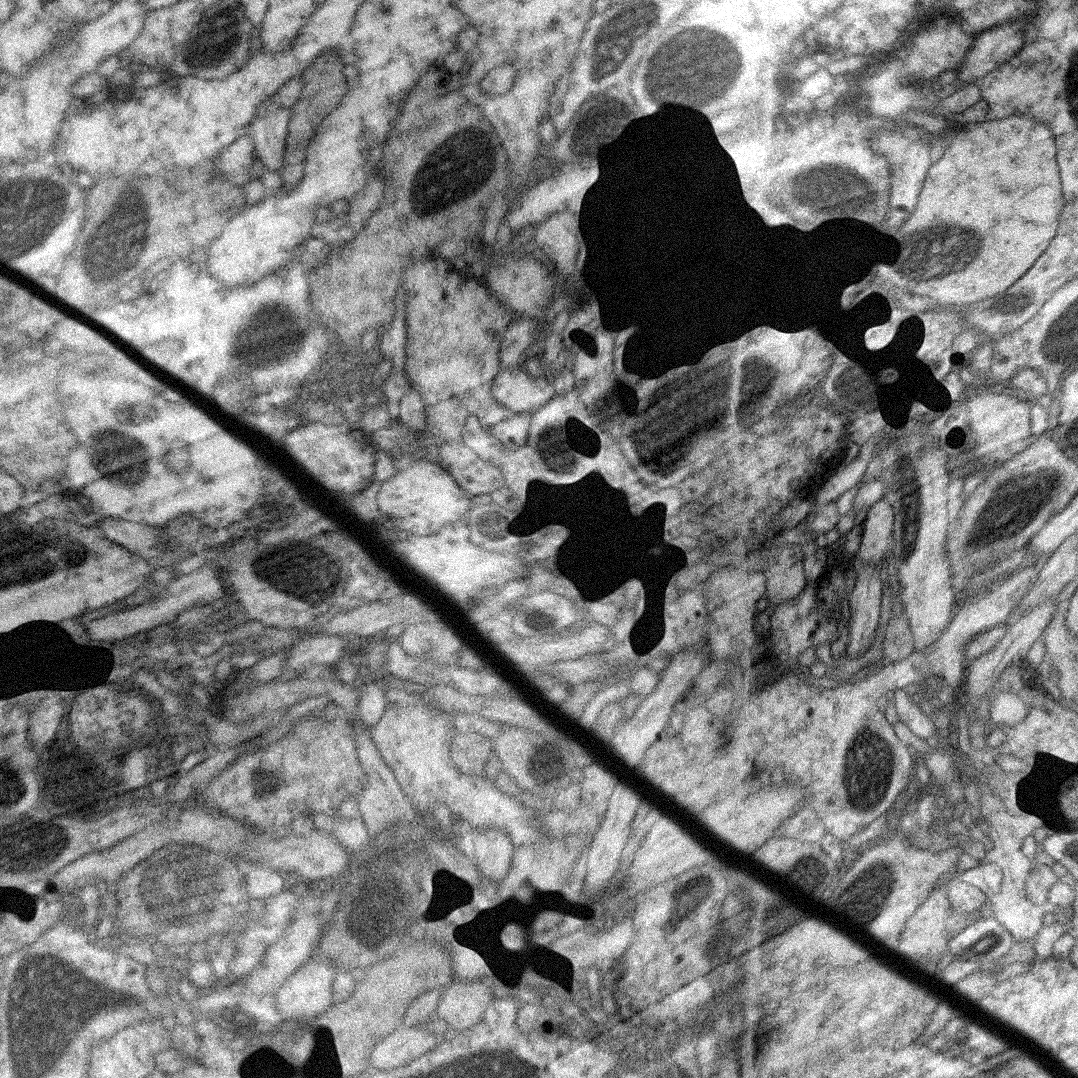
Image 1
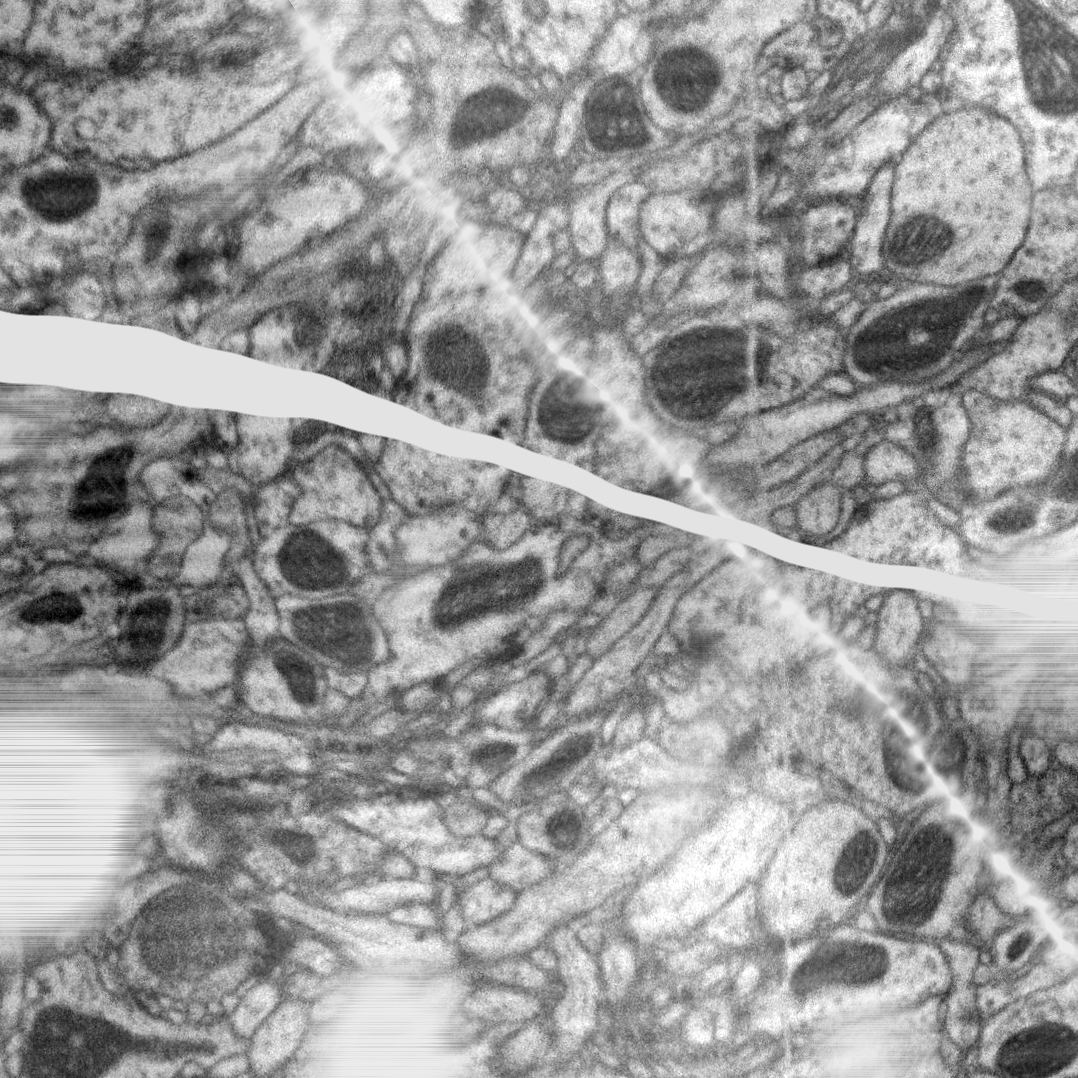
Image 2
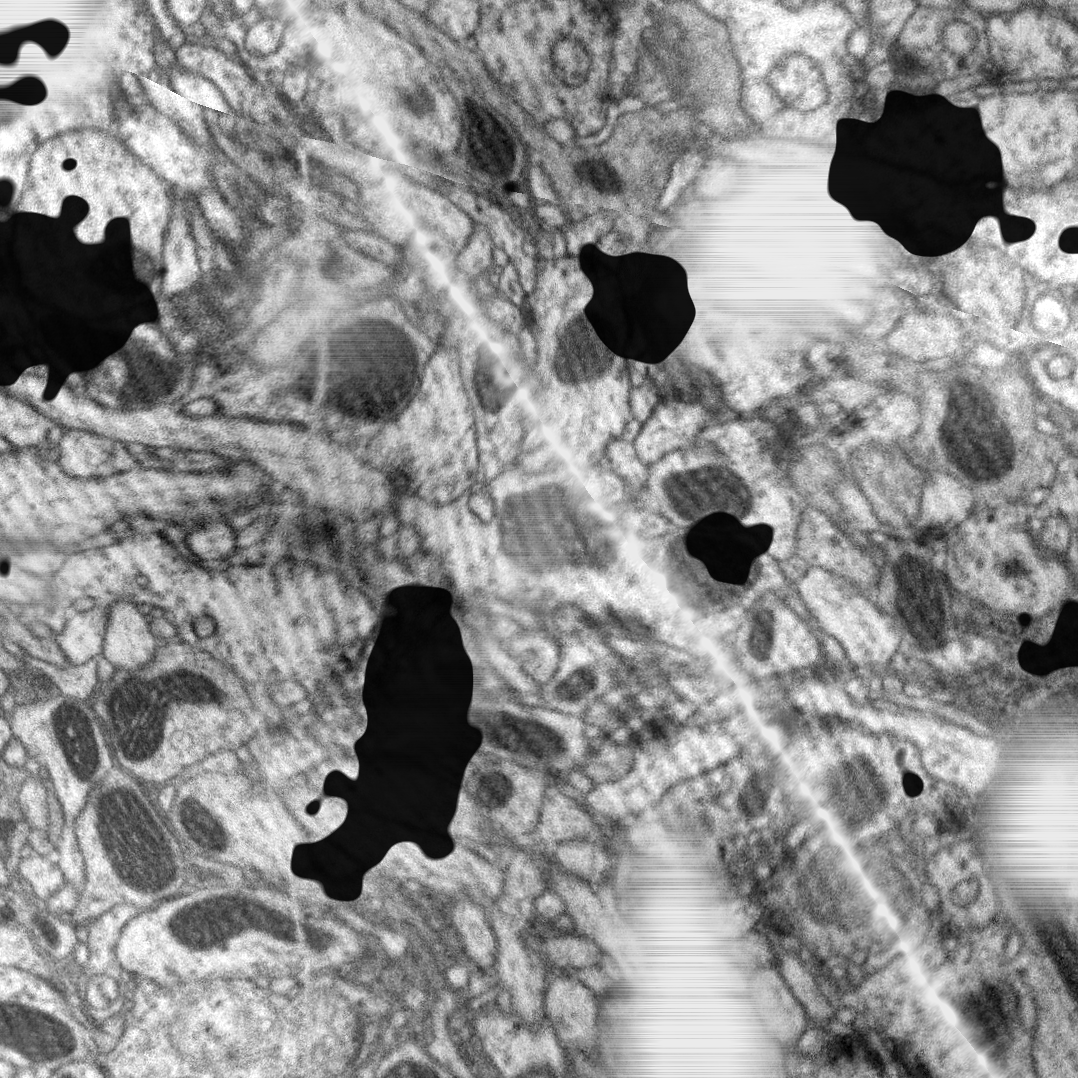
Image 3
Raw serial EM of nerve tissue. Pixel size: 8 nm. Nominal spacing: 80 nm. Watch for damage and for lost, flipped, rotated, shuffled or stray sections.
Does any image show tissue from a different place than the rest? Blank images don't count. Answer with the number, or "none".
none

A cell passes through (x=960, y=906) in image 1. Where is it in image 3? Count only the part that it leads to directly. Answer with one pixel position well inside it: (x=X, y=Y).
(x=39, y=875)

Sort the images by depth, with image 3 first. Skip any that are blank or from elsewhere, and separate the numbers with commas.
3, 2, 1

